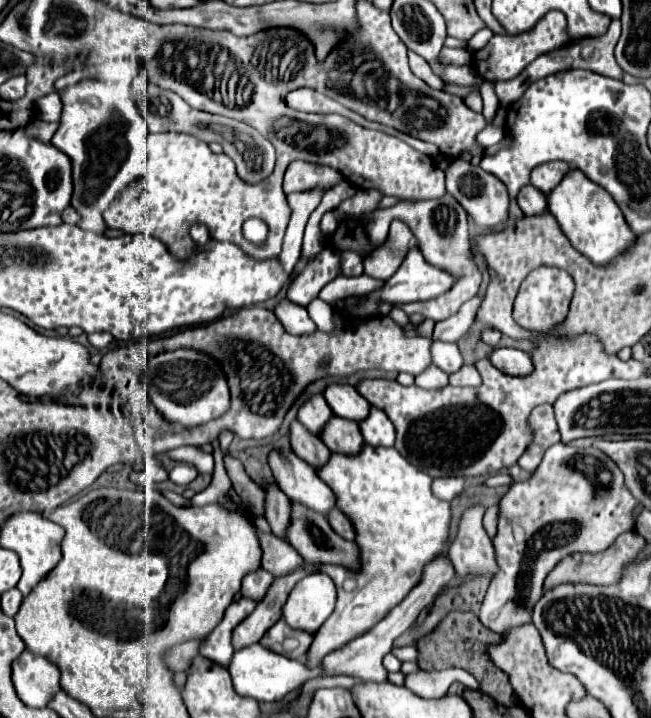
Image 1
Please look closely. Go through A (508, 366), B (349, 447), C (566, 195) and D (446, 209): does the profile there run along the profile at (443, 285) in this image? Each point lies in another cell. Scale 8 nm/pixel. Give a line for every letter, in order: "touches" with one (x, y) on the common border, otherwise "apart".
A: apart
B: apart
C: apart
D: touches (436, 267)

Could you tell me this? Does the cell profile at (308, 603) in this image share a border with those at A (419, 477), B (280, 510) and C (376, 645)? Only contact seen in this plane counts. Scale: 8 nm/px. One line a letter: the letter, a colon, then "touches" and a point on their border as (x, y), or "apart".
A: touches (336, 598)
B: apart
C: apart

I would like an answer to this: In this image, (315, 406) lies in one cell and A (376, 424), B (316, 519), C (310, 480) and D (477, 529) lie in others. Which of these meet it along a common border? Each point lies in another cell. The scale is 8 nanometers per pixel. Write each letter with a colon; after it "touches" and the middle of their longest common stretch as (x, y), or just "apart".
A: apart
B: apart
C: apart
D: apart

